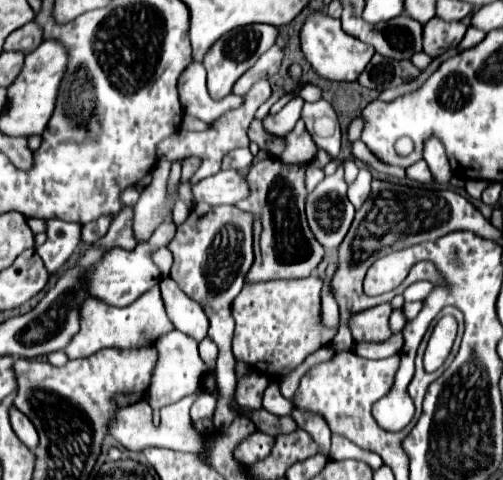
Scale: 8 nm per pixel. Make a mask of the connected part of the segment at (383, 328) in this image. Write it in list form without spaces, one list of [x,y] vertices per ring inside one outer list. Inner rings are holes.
[[[389,304],[375,306],[367,312],[355,314],[353,320],[351,320],[351,328],[353,328],[351,332],[353,332],[355,340],[367,340],[367,342],[387,340],[391,336],[389,314],[391,314]]]

